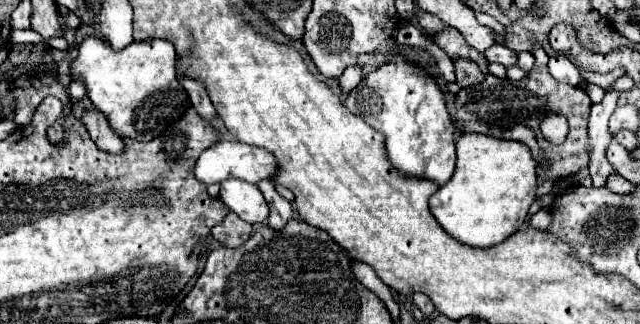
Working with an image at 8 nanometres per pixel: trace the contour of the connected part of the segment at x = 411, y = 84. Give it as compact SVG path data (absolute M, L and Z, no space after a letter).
M395 57L365 75L359 87L349 91L345 107L385 135L385 151L391 167L405 177L427 179L443 185L455 171L453 121L437 83L413 63Z

